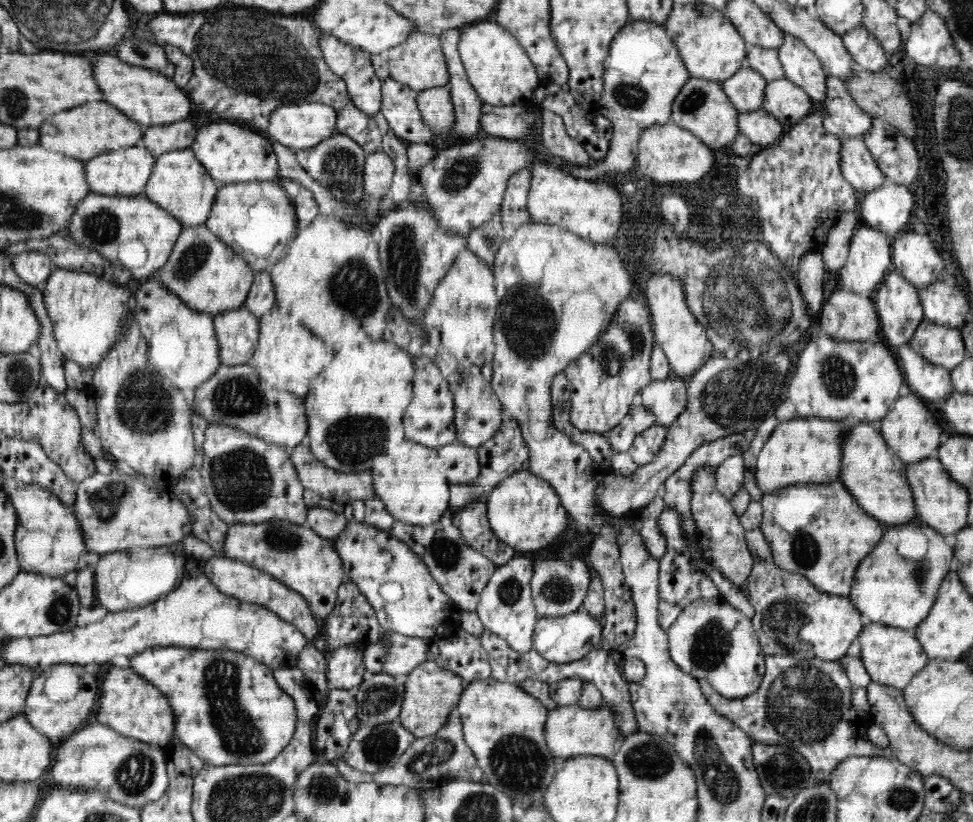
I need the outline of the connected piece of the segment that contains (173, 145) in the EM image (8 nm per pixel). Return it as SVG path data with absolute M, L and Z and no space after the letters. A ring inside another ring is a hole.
M190 120L152 125L144 128L140 142L157 157L176 149L190 149L196 133L196 126Z

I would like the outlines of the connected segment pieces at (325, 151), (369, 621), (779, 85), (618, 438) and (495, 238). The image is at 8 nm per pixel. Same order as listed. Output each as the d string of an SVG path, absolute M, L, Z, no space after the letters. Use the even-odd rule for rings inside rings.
M336 132L327 139L316 144L314 148L293 149L298 164L304 168L309 178L319 182L321 186L333 196L337 202L344 202L347 206L356 206L365 199L364 194L364 160L367 160L366 152L351 137Z
M348 581L338 589L333 611L325 621L326 631L321 635L325 638L326 644L324 654L330 654L330 652L342 648L344 644L353 644L354 646L359 646L360 650L364 650L366 646L376 642L382 634L373 608L369 606L369 602L361 594L359 588Z
M788 79L767 81L762 109L775 116L784 130L798 124L812 110L811 96Z
M638 394L632 401L628 414L603 436L610 441L612 452L626 452L632 447L638 435L656 424L654 413L642 405L642 395Z
M499 213L494 215L492 220L476 227L475 230L468 234L467 247L476 253L476 256L492 265L495 261L496 251L507 235L508 233L503 228Z

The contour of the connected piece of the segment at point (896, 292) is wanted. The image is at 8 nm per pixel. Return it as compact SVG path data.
M891 268L881 280L878 292L876 292L876 303L874 306L882 334L884 334L887 343L892 344L893 347L900 347L910 343L916 328L924 320L918 289L894 268Z

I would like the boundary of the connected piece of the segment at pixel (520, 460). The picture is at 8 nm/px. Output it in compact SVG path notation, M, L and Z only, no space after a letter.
M505 417L500 423L500 430L494 434L494 438L477 448L480 465L479 477L470 485L449 486L449 510L454 517L462 512L468 504L474 502L474 498L487 498L495 486L518 471L526 471L529 468L529 448L524 443L519 424L514 419Z

